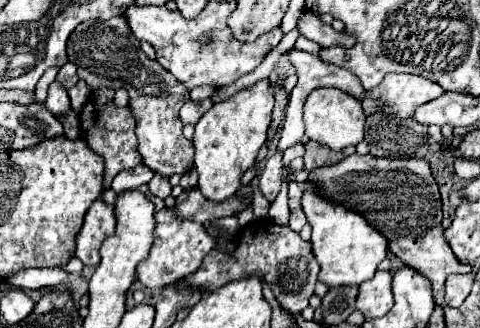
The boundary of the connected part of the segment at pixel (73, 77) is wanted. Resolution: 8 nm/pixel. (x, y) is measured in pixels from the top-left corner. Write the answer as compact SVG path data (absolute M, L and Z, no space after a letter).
M66 62L62 68L60 68L60 72L58 72L58 76L56 76L56 80L68 90L68 88L72 88L76 82L78 82L78 74L76 74L76 66L72 64L72 62Z

